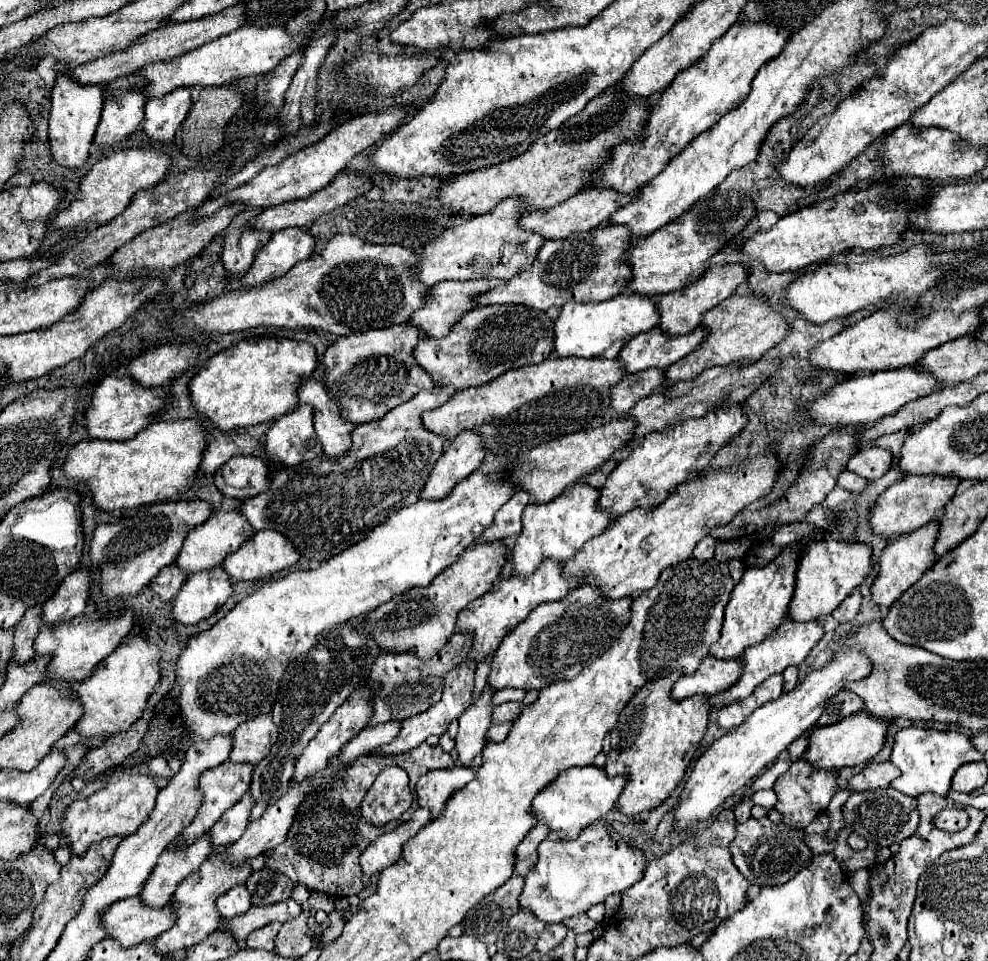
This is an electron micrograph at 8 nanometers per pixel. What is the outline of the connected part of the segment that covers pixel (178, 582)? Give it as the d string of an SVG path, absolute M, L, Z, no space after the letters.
M172 564L162 568L162 572L152 580L150 586L156 594L160 594L164 602L170 602L178 594L178 588L184 584L184 580L186 580L186 574L176 564Z

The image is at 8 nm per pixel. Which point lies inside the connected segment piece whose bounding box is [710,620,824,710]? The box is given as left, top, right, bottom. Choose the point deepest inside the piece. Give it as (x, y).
(789, 646)

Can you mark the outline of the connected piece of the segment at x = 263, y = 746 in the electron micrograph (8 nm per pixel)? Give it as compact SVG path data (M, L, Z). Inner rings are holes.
M254 716L254 720L246 720L242 728L234 730L234 748L230 752L230 760L256 766L262 758L268 756L274 740L276 728L272 716Z

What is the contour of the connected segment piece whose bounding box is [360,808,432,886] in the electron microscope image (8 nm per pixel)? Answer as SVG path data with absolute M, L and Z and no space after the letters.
M418 808L412 814L410 820L400 824L396 830L392 830L388 834L382 834L378 840L374 840L374 844L370 844L366 848L366 852L360 856L360 864L362 864L366 886L370 884L370 874L380 872L380 870L388 868L388 866L392 866L394 862L400 860L404 842L408 842L430 820L432 820L430 810L428 808Z

